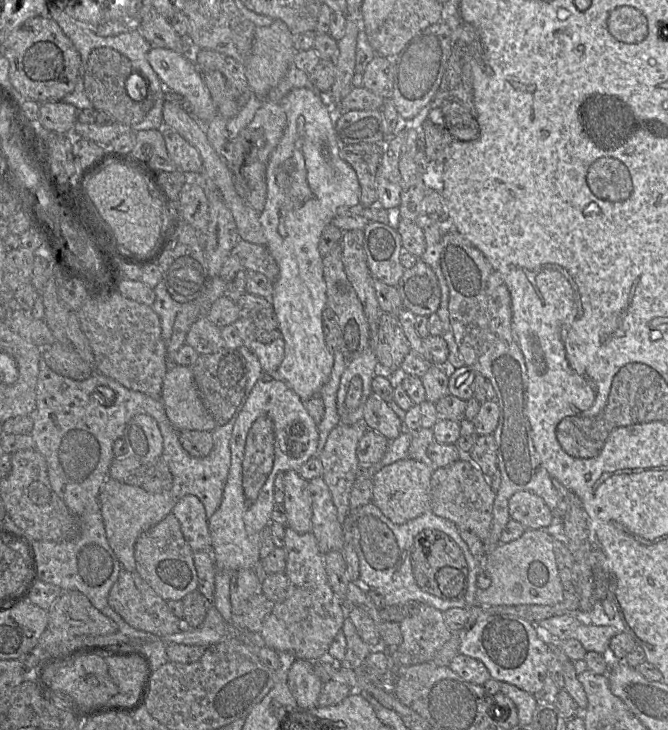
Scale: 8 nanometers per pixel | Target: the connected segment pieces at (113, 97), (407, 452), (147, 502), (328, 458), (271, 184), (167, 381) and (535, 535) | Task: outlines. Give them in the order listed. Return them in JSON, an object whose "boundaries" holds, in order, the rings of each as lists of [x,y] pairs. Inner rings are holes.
{"boundaries":[[[[49,3],[47,13],[72,41],[81,57],[81,66],[74,90],[61,101],[73,105],[78,111],[95,109],[111,115],[115,122],[132,127],[132,132],[164,127],[163,103],[165,100],[179,105],[191,114],[191,105],[182,95],[164,88],[148,62],[152,48],[140,31],[133,25],[116,36],[98,36],[92,25],[82,25],[64,11],[60,3]]],[[[420,428],[416,432],[404,430],[396,439],[390,441],[388,450],[379,467],[387,466],[405,458],[412,458],[434,470],[438,467],[434,466],[427,455],[427,449],[433,441],[432,428]]],[[[112,478],[106,480],[99,494],[101,514],[108,543],[124,570],[136,572],[134,551],[138,537],[172,513],[176,501],[170,492],[149,493],[142,487],[124,484]]],[[[364,421],[352,425],[339,423],[328,435],[323,450],[319,454],[322,463],[322,478],[330,490],[337,509],[338,520],[342,526],[350,511],[350,494],[353,485],[361,473],[362,465],[356,455],[357,446],[367,429]]],[[[307,88],[291,90],[280,104],[287,116],[287,127],[268,160],[266,201],[259,219],[267,240],[266,247],[279,266],[279,275],[273,283],[270,298],[285,342],[284,359],[277,373],[305,402],[320,394],[321,388],[330,379],[334,363],[333,350],[327,346],[323,331],[322,312],[327,306],[327,295],[323,257],[319,252],[320,238],[340,207],[355,208],[360,205],[361,189],[355,170],[342,159],[339,152],[335,121],[342,112],[337,107],[330,108],[324,95]]],[[[170,366],[163,379],[161,401],[178,432],[212,432],[217,427],[200,399],[191,367]]],[[[526,529],[518,539],[498,544],[488,552],[483,568],[491,575],[491,585],[485,590],[478,590],[476,603],[480,606],[552,606],[560,603],[564,589],[554,554],[554,539],[548,529]]]]}

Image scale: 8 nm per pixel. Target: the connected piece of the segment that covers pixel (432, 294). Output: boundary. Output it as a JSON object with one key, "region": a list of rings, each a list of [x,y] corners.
{"region":[[[421,258],[416,264],[406,269],[398,284],[398,291],[404,308],[409,309],[415,315],[430,316],[437,312],[441,300],[441,289],[438,279],[431,267]]]}

